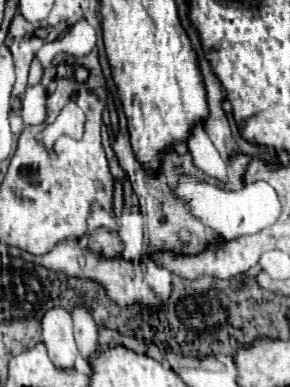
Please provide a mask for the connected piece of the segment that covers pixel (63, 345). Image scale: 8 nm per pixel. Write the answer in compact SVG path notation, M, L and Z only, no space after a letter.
M50 308L42 316L42 342L58 368L72 368L78 348L72 334L72 318L66 308Z

